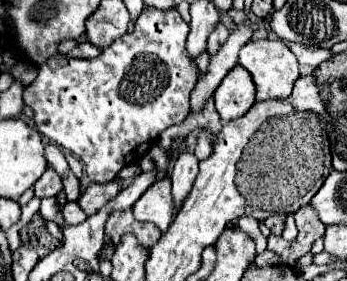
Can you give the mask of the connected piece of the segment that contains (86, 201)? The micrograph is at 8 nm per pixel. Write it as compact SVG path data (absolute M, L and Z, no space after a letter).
M114 180L110 184L94 184L78 198L78 204L82 206L82 210L86 214L94 214L94 210L98 210L98 206L102 206L102 202L108 202L118 192L120 192L118 180Z

